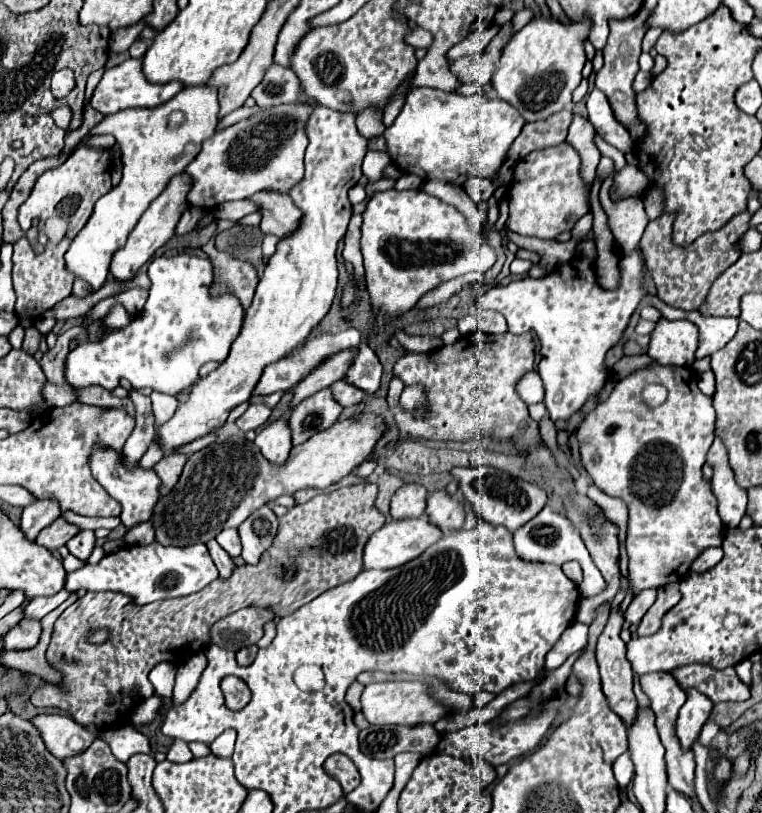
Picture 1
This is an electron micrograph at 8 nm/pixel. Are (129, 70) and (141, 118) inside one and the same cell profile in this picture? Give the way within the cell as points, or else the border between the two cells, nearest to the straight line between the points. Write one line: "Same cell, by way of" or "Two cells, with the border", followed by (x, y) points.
Two cells, with the border (104, 116), (118, 113), (123, 109), (158, 107), (172, 99), (183, 88)

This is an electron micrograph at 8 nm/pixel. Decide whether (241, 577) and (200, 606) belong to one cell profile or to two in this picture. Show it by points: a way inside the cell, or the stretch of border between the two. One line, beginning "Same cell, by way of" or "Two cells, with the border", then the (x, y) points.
Same cell, by way of (224, 594)

